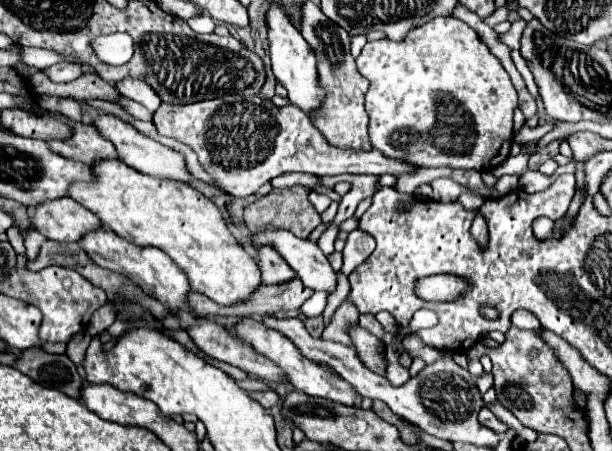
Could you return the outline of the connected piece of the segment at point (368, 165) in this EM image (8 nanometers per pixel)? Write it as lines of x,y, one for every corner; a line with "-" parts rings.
225,95
191,105
161,103
153,115
153,123
159,135
189,145
197,153
199,163
207,169
207,173
213,175
219,187
233,197
247,197
273,177
293,171
323,177
339,173
399,175
415,169
415,165
385,159
377,149
353,151
333,147
301,109
293,105
277,109
269,99
259,95
249,99
241,95

